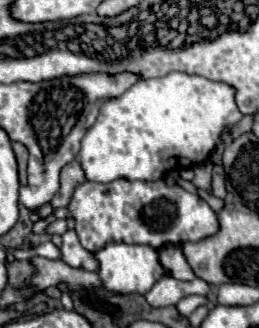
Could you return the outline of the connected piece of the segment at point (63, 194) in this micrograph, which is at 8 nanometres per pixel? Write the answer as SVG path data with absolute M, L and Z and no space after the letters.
M72 160L70 164L66 164L60 172L60 190L58 194L52 198L52 206L54 208L64 208L68 206L72 192L76 190L76 186L80 186L84 182L84 170L80 168L78 160Z

